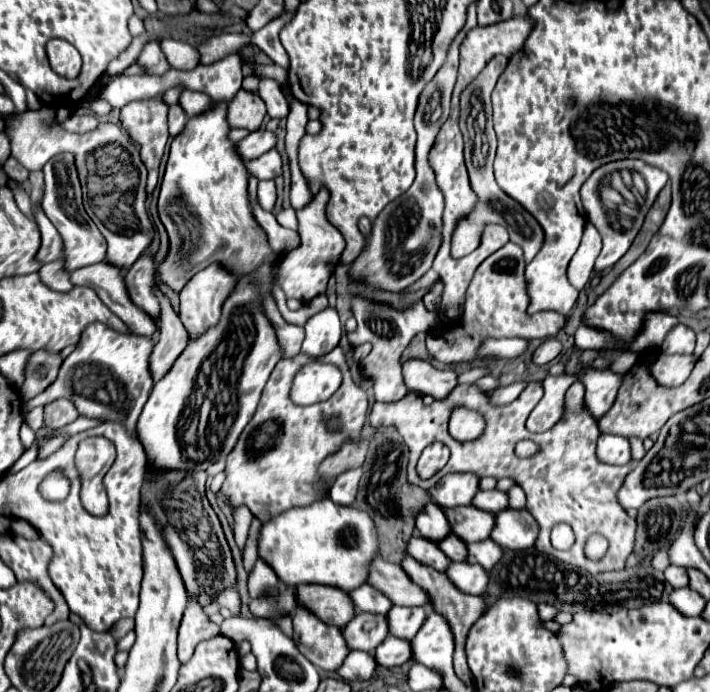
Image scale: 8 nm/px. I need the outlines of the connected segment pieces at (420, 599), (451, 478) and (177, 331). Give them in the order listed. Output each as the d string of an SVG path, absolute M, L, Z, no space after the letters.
M375 557L371 561L365 583L381 591L395 605L427 607L427 597L423 597L423 589L419 589L417 585L411 585L409 577L403 573L399 565L391 565L381 557Z
M451 473L437 481L435 487L427 489L431 501L441 509L453 509L459 505L469 505L471 497L479 491L479 477L473 473Z
M157 291L157 297L163 301L163 329L149 361L151 377L155 383L167 375L167 371L173 367L173 363L187 345L187 331L183 329L179 315L171 309L167 297L161 291Z

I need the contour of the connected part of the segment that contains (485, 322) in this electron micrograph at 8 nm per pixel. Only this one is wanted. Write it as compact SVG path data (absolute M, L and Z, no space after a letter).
M507 243L495 251L471 279L465 299L465 311L459 321L445 325L439 337L427 335L427 351L441 363L471 363L477 359L477 349L487 337L521 337L521 339L549 339L565 327L565 317L559 313L535 313L527 315L525 293L525 261L523 249L515 243Z

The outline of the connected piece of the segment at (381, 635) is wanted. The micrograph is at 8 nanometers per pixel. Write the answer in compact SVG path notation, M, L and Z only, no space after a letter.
M357 613L347 625L341 627L341 633L351 651L357 649L371 653L389 635L387 619L371 613Z

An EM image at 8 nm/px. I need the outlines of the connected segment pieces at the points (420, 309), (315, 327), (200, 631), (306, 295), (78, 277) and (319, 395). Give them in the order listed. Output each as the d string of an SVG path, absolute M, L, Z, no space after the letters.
M353 299L353 313L357 319L357 329L347 333L349 343L353 347L369 341L373 343L373 351L359 363L361 365L361 373L367 377L375 379L375 399L377 401L399 401L403 399L409 389L403 383L403 375L401 375L401 367L399 367L399 357L403 353L403 349L409 345L409 341L419 333L419 331L427 331L431 325L435 325L439 321L437 313L429 313L423 305L423 301L419 301L415 307L407 309L407 311L395 311L387 305L377 305L377 303L369 303L363 299Z
M327 307L307 321L305 333L307 335L303 341L303 353L315 359L333 351L339 345L343 335L343 325L339 321L337 311Z
M191 597L187 603L187 609L183 613L181 625L179 625L179 661L187 663L191 659L191 653L195 651L195 643L213 637L219 633L219 625L215 625L199 605L197 597Z
M321 189L311 203L295 211L301 223L301 247L283 255L283 259L279 261L279 275L275 279L283 287L287 297L293 297L299 301L311 301L313 297L325 293L327 281L331 275L331 265L339 261L345 249L343 235L335 227L331 227L325 217L325 203L327 203L327 191Z
M93 263L87 267L81 267L71 273L71 283L81 287L91 287L95 293L99 293L99 299L117 315L123 319L125 325L133 333L149 337L151 331L155 331L155 323L151 317L145 317L145 313L139 313L135 305L131 305L131 299L127 297L127 287L123 285L123 271L109 265L109 263Z
M307 363L295 373L289 397L295 405L313 405L331 397L341 385L341 371L327 363Z

